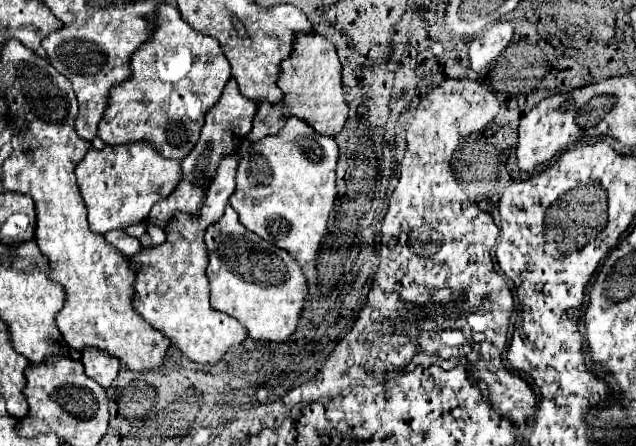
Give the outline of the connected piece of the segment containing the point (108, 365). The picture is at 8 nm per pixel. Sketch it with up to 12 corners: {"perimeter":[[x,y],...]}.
{"perimeter":[[96,347],[82,349],[86,375],[104,389],[118,375],[120,361]]}

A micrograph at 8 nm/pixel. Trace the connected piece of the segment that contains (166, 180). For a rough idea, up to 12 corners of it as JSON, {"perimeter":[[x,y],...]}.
{"perimeter":[[152,143],[88,149],[76,179],[94,233],[136,225],[180,181]]}

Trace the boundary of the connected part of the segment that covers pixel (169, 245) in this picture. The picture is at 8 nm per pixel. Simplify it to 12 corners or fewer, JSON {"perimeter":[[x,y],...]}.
{"perimeter":[[222,157],[198,213],[140,249],[132,305],[194,363],[246,329],[208,301],[204,229],[234,193]]}

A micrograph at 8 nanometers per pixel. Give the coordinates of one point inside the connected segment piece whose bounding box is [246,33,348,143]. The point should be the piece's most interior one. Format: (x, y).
(310, 80)

